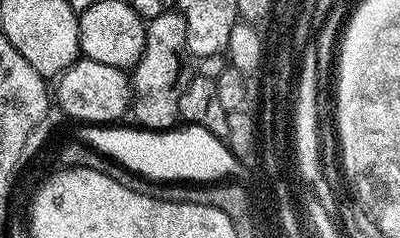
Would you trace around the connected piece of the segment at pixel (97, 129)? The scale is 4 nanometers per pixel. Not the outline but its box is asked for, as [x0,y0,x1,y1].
[81,125,223,185]

